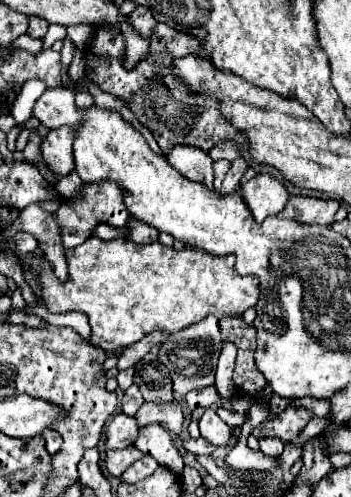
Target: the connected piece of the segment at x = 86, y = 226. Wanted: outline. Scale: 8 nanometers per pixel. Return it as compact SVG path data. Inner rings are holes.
M103 180L103 182L83 182L81 184L81 196L67 200L61 204L55 214L59 218L59 224L63 226L63 246L65 248L75 248L85 242L93 234L93 228L99 222L111 224L111 226L125 226L127 224L127 208L123 202L123 188L117 186L117 182Z

